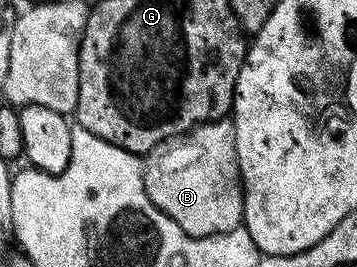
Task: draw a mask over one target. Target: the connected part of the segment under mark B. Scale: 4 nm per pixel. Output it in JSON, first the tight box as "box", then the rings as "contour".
{"box":[142,119,242,236],"contour":[[[233,119],[209,120],[207,124],[197,124],[178,136],[160,141],[142,160],[142,181],[150,201],[190,236],[224,236],[239,227],[242,224],[242,175],[236,158]]]}

